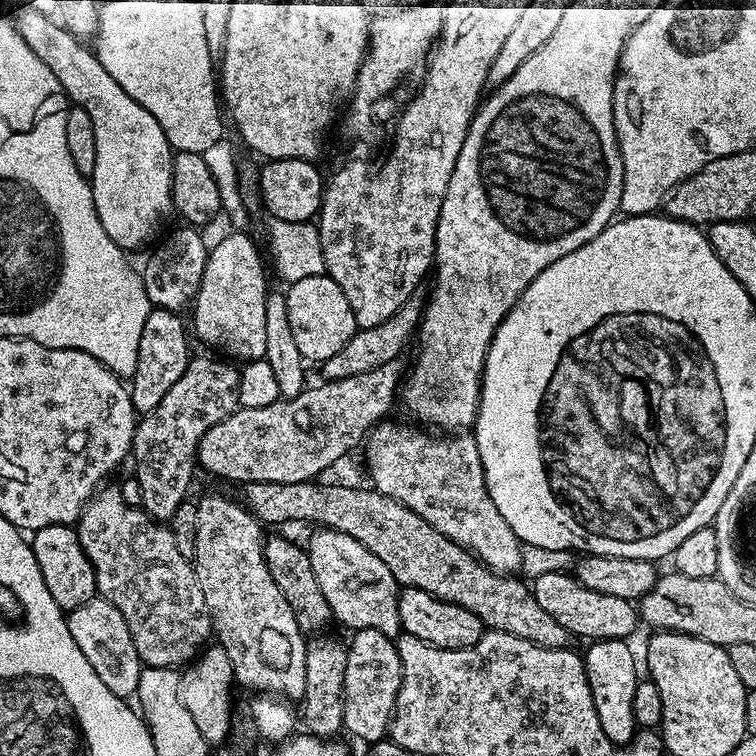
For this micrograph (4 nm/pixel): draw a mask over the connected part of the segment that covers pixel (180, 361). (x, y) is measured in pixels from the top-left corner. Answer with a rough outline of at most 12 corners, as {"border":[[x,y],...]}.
{"border":[[153,307],[130,377],[137,413],[153,412],[190,359],[180,312]]}

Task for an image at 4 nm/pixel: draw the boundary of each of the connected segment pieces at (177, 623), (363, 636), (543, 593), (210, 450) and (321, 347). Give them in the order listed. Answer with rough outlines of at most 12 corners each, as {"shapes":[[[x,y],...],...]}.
{"shapes":[[[118,489],[74,525],[141,665],[213,635],[193,561]],[[395,639],[346,644],[343,731],[388,736],[402,686]],[[568,572],[531,581],[569,637],[628,640],[633,601],[586,590]],[[386,362],[237,408],[198,464],[237,486],[312,482],[397,403]],[[327,274],[293,281],[284,300],[294,342],[323,364],[358,330]]]}

